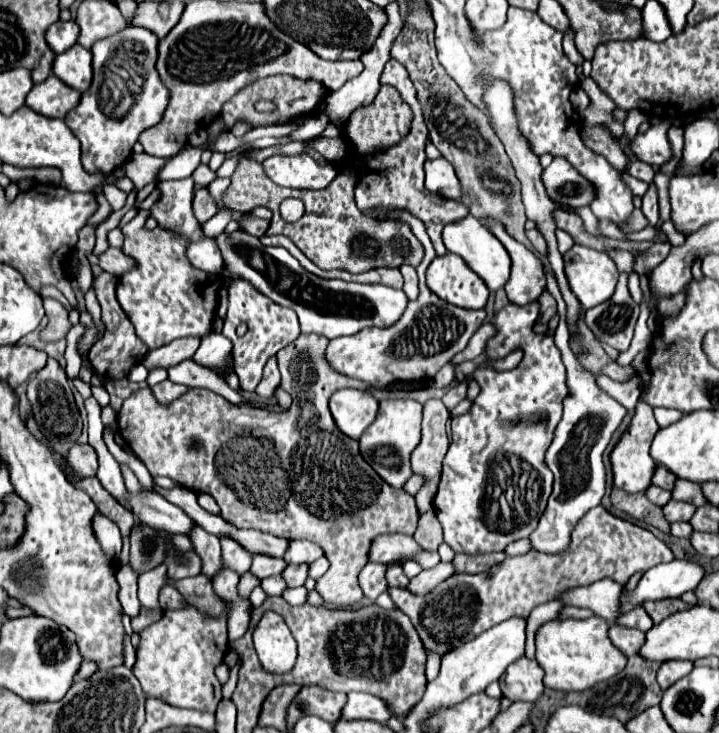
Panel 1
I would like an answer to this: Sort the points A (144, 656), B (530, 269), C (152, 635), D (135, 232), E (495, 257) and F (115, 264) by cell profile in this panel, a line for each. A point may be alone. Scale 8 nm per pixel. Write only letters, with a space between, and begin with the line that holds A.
A C
B
D
E
F

